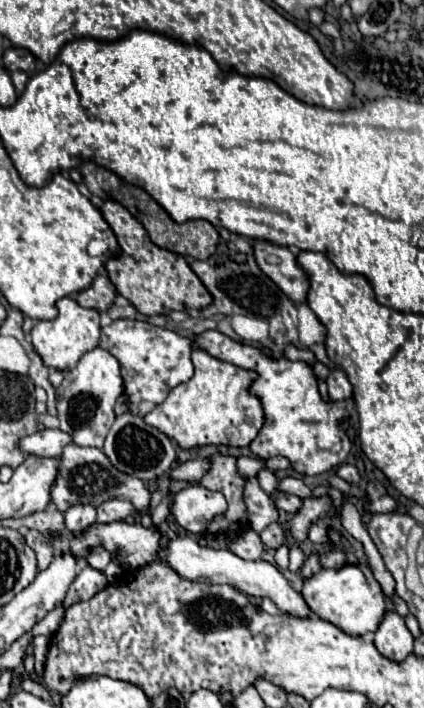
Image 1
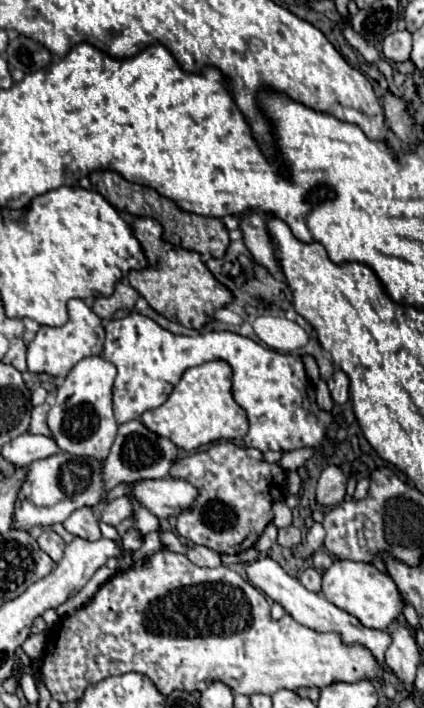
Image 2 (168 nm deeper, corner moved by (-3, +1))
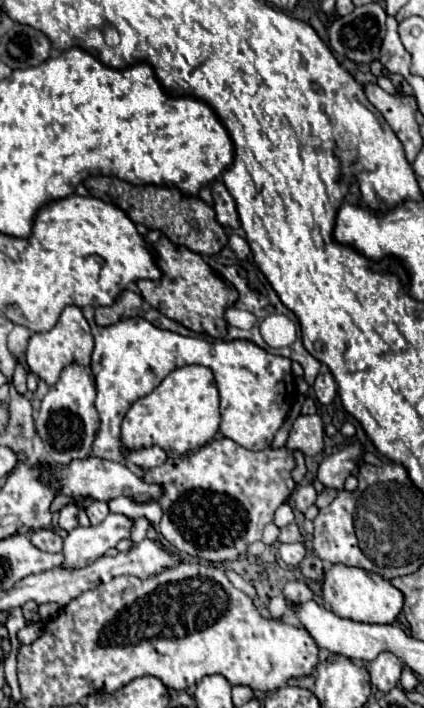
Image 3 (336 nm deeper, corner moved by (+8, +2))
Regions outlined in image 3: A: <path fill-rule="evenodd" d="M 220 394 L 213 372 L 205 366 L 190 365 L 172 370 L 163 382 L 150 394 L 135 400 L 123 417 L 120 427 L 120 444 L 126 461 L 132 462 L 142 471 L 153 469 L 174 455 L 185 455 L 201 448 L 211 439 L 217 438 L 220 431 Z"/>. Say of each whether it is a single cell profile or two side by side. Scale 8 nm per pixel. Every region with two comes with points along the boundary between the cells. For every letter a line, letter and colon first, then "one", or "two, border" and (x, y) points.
A: two, border (122, 449), (158, 445), (169, 455)

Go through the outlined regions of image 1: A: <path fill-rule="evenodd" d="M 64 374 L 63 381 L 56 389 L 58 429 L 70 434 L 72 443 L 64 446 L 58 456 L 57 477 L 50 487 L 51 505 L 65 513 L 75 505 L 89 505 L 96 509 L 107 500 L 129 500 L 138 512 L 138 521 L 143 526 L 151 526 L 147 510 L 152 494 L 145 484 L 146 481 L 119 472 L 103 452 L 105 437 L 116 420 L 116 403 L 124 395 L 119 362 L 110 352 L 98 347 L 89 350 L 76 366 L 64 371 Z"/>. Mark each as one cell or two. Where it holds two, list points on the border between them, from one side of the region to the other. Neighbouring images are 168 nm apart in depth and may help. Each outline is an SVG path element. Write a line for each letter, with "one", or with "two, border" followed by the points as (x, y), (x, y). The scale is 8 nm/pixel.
A: two, border (72, 443), (87, 446), (102, 449)

